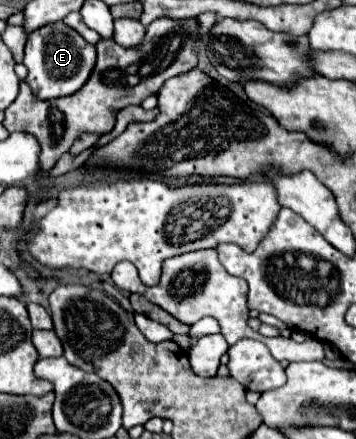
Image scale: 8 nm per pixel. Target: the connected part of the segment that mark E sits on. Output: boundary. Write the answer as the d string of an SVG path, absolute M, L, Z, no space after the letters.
M55 22L55 24L47 24L27 36L23 64L29 70L27 84L39 98L47 100L47 98L69 96L87 82L87 78L95 66L95 46L87 44L67 24Z

